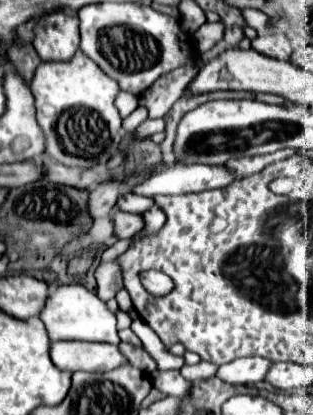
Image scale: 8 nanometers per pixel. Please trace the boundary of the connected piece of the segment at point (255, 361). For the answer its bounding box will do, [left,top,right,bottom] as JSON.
[217,357,273,385]

